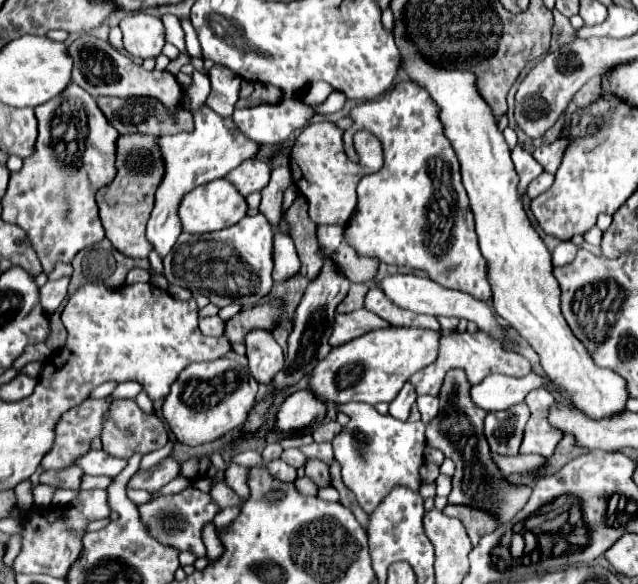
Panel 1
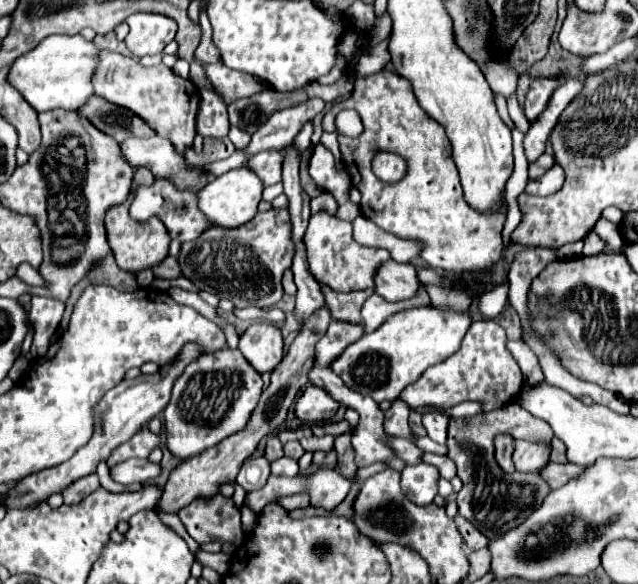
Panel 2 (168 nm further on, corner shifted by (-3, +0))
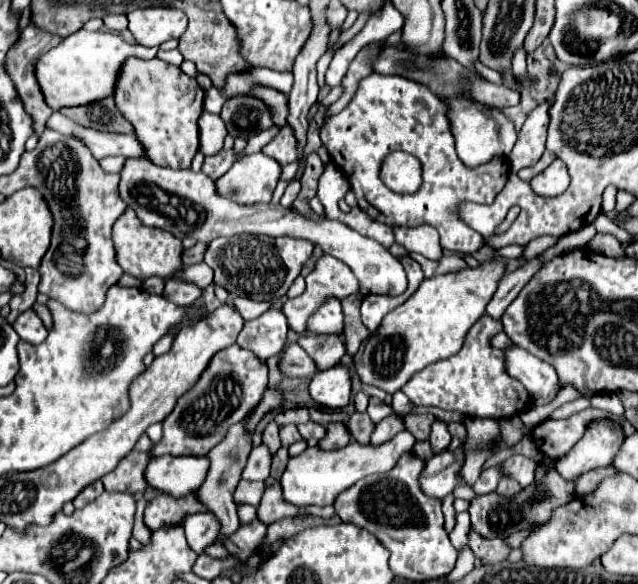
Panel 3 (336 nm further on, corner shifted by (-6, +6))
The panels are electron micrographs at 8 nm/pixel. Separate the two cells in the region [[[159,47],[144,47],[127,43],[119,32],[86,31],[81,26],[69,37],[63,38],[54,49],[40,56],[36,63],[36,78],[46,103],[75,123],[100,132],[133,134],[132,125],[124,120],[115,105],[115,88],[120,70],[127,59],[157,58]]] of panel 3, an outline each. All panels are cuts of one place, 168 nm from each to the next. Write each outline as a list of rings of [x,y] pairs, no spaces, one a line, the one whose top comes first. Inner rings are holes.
[[[81,26],[69,37],[63,38],[54,49],[40,56],[36,63],[36,78],[46,103],[59,111],[63,107],[77,107],[106,97],[113,97],[120,70],[127,59],[150,60],[157,58],[159,47],[144,47],[127,43],[119,32],[86,31]]]
[[[106,97],[77,107],[63,107],[59,113],[75,123],[100,132],[133,134],[132,125],[124,120],[115,105],[115,98]]]

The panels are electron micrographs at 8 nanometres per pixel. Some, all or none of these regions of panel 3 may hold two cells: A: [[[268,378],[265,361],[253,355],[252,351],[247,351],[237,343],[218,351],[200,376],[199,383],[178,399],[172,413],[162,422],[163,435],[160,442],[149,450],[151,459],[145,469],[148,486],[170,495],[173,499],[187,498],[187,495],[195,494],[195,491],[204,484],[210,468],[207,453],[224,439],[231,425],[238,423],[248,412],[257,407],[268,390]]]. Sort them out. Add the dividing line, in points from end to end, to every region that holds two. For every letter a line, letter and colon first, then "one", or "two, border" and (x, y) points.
A: two, border (206, 456), (199, 454), (164, 454), (151, 458)

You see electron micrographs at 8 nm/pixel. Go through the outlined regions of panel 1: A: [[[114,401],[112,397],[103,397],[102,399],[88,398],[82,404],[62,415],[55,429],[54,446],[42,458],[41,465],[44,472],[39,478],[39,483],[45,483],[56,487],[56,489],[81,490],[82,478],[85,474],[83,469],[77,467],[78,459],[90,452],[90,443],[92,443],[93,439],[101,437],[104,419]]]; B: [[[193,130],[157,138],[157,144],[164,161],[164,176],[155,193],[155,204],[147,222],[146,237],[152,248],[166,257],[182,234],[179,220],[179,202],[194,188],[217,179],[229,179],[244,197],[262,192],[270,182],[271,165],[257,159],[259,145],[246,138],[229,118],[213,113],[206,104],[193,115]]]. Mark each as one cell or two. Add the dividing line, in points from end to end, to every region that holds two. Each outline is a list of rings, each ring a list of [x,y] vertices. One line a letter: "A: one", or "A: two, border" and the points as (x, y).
A: two, border (76, 466), (72, 465), (58, 470), (44, 470)
B: two, border (255, 156), (243, 160), (225, 178)

